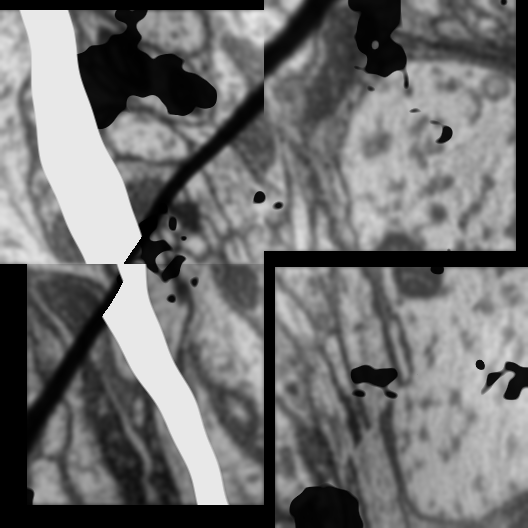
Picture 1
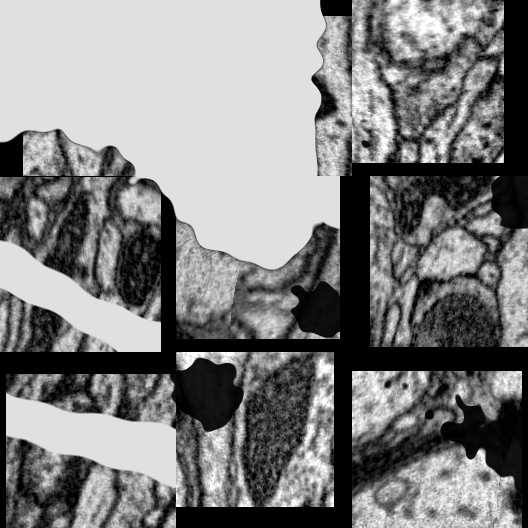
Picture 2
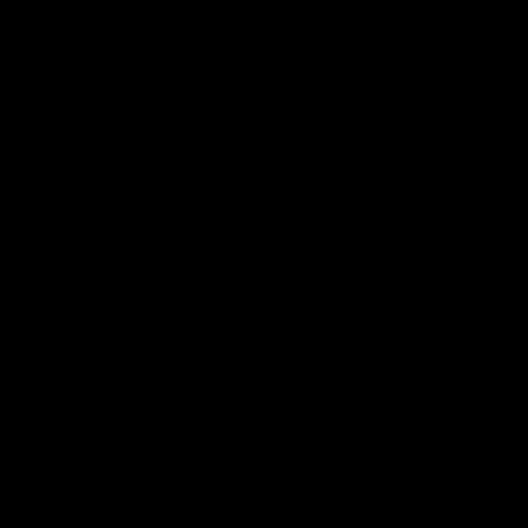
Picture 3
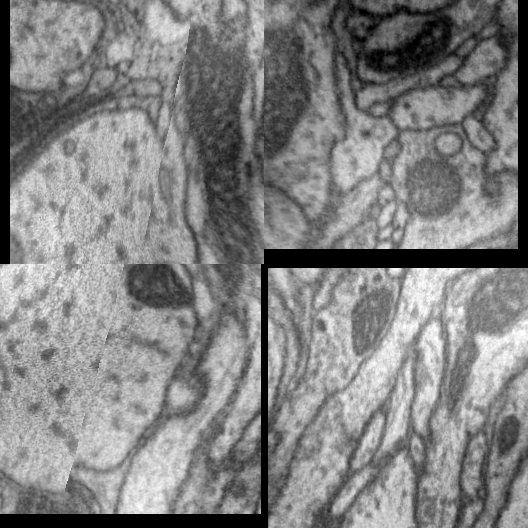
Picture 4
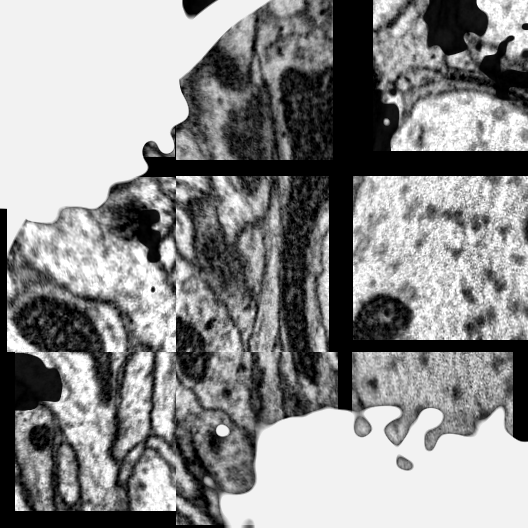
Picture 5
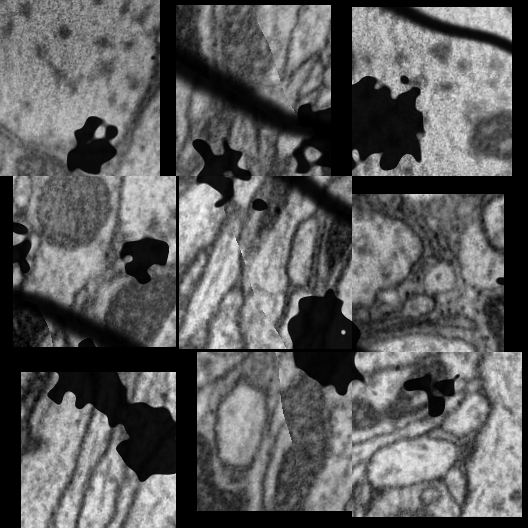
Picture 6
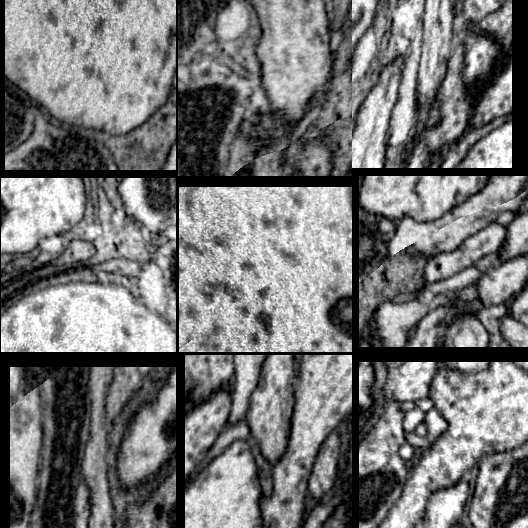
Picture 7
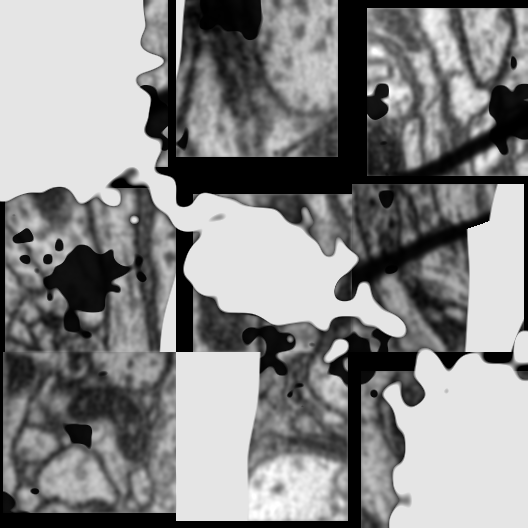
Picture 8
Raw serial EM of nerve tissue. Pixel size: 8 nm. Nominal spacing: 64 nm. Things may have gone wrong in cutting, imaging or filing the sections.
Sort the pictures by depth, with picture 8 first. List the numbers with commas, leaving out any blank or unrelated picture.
8, 2, 1, 6, 4, 5, 7

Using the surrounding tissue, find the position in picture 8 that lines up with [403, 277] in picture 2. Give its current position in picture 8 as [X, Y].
[135, 503]

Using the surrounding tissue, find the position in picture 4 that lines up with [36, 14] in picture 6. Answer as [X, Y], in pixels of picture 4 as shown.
[31, 371]

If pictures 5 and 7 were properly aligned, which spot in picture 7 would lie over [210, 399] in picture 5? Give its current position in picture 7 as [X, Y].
[493, 13]

